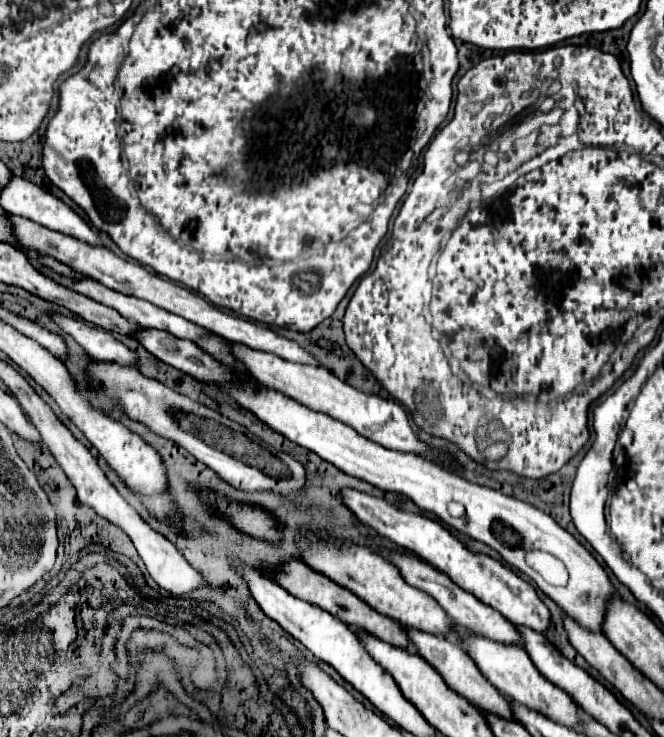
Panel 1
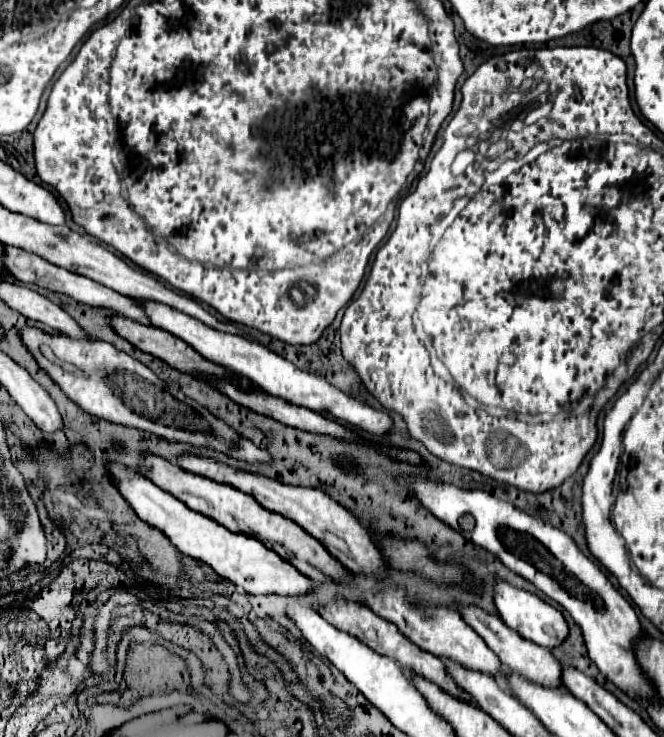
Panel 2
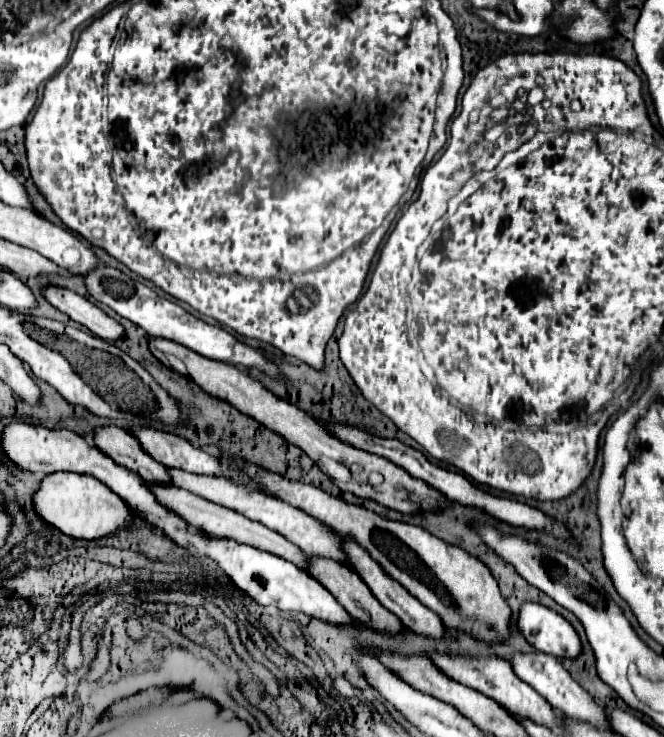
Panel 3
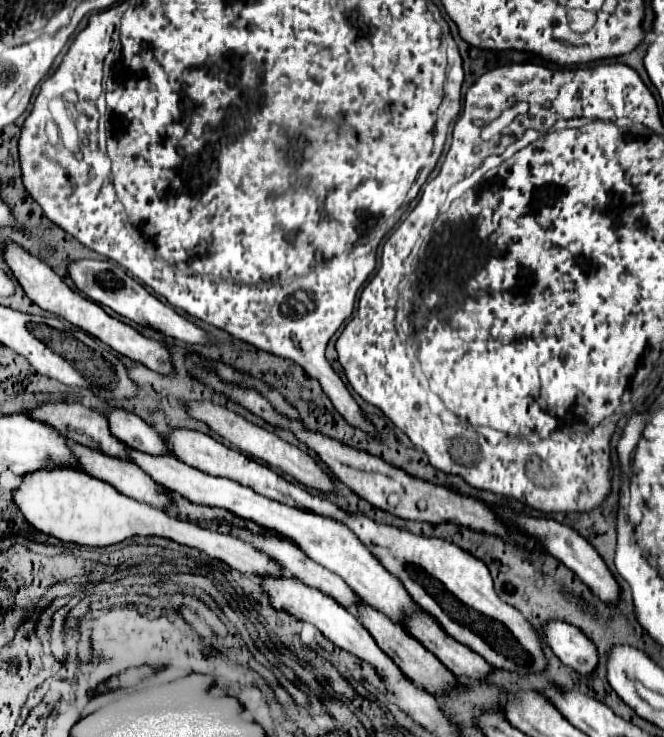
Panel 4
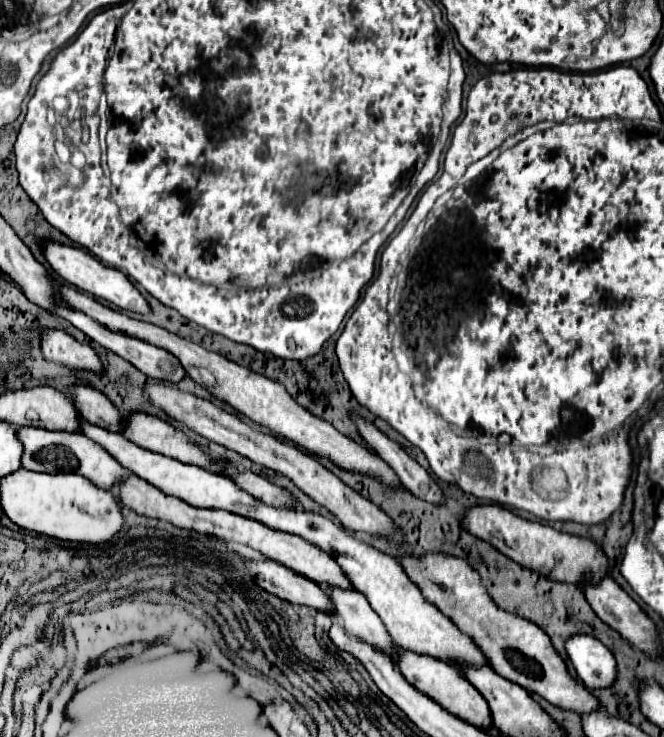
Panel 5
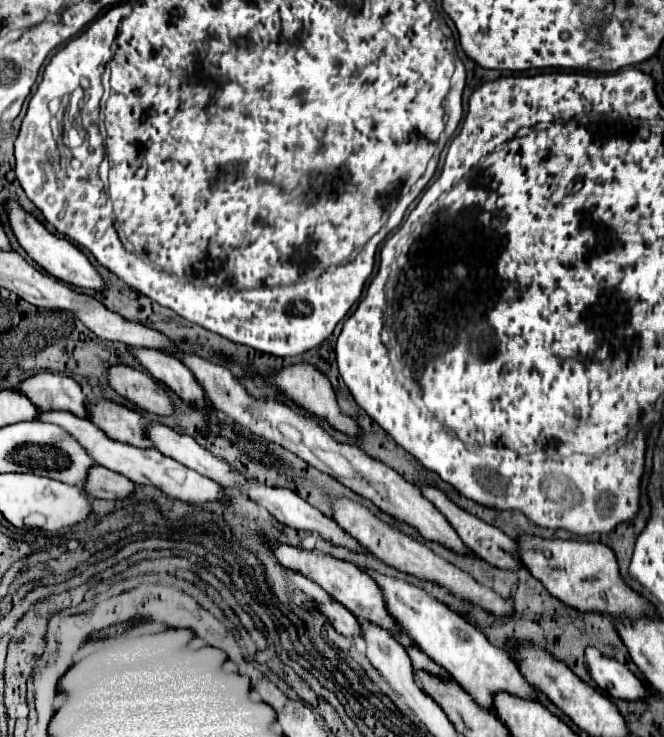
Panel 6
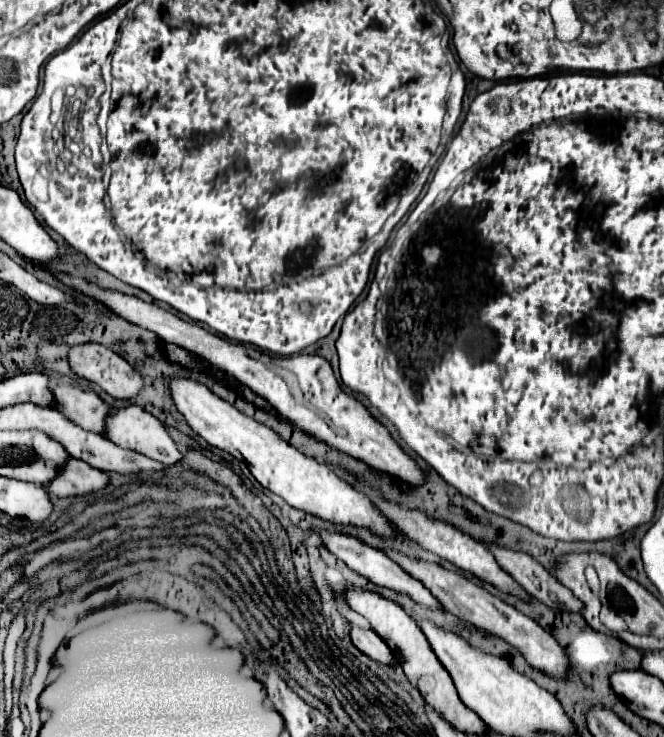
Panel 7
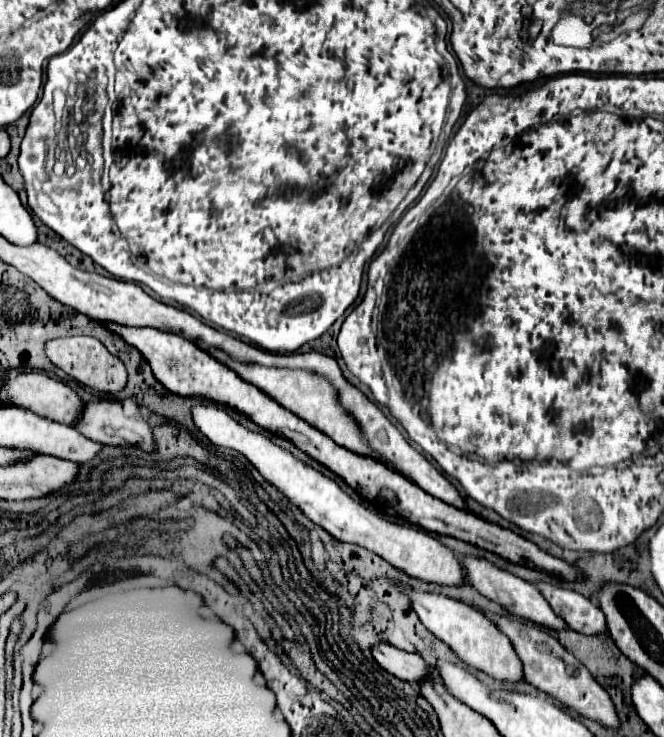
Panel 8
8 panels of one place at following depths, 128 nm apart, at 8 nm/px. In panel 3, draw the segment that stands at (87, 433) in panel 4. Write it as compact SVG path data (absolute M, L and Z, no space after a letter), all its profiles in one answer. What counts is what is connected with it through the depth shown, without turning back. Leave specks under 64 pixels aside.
M118 426L98 428L94 440L102 452L114 458L114 462L122 462L122 466L130 466L130 470L140 474L140 478L146 480L150 486L172 484L168 468L156 462L150 454L146 454L146 450L130 432Z

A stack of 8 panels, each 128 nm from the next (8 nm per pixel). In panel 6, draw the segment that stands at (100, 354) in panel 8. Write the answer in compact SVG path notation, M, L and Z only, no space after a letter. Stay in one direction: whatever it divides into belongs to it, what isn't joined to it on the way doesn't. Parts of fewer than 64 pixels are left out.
M112 366L108 370L108 382L120 396L132 400L142 410L158 416L176 414L176 406L172 398L168 398L164 386L150 378L146 372L134 370L130 366Z

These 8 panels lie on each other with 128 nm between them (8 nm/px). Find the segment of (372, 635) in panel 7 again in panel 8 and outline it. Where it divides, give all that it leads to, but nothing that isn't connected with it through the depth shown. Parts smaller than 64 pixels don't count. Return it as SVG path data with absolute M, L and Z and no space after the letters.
M378 642L372 646L374 660L390 674L406 682L418 682L422 674L426 674L426 662L422 662L420 654L404 652L392 644Z

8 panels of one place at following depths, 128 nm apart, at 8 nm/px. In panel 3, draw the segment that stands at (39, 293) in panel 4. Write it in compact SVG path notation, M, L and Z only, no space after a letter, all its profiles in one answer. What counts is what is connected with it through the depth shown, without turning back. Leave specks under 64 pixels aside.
M54 286L46 288L44 296L52 306L56 306L60 312L68 314L74 322L86 326L92 334L106 338L106 340L118 340L124 336L124 328L116 320L106 316L98 306L88 302L86 298L70 292L70 290L54 288Z

